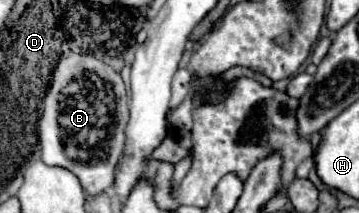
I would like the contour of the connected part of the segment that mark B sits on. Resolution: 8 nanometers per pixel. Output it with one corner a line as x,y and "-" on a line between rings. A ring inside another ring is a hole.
63,54
41,108
39,144
43,162
71,170
89,196
99,194
113,184
113,170
125,146
127,120
127,90
121,74
95,56

